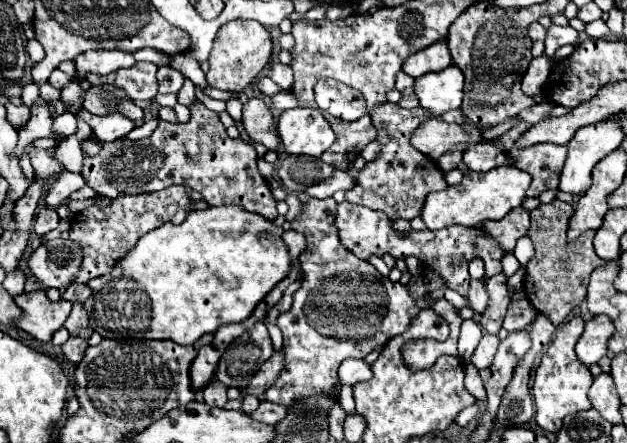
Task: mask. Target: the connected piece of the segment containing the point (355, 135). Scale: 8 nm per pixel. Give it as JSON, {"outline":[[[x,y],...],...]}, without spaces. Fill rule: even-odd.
{"outline":[[[369,114],[360,117],[358,121],[342,121],[332,115],[326,115],[326,119],[336,133],[336,140],[329,149],[331,151],[324,153],[324,155],[332,155],[332,161],[328,161],[328,164],[332,164],[337,169],[347,170],[349,168],[348,154],[353,151],[361,153],[367,144],[374,141],[376,127],[372,127],[372,119]],[[340,153],[343,154],[336,157],[336,154]]]}

